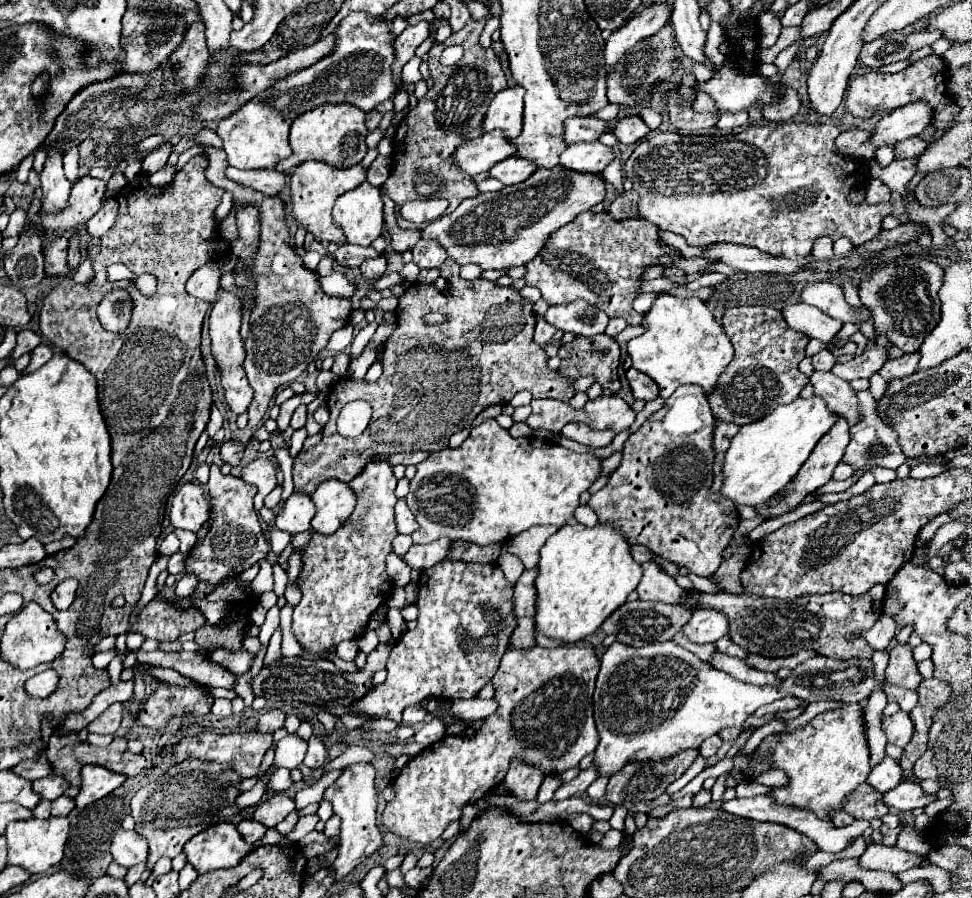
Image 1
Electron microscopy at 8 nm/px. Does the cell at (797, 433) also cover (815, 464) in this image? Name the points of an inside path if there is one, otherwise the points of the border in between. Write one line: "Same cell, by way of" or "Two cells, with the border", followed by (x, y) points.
Two cells, with the border (784, 488), (797, 476), (798, 471), (810, 456), (810, 453), (813, 453), (818, 441), (826, 433), (830, 432), (836, 421)

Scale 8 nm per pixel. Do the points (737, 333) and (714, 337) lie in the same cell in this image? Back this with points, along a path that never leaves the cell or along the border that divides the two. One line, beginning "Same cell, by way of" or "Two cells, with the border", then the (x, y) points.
Two cells, with the border (707, 396), (714, 392), (720, 375), (732, 362), (735, 353), (732, 342), (724, 333), (724, 328), (721, 324)

